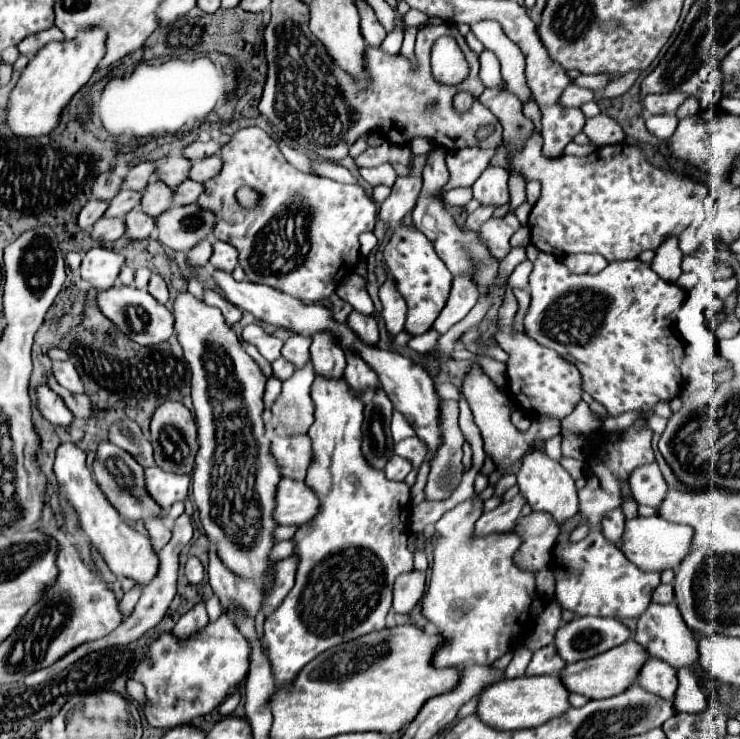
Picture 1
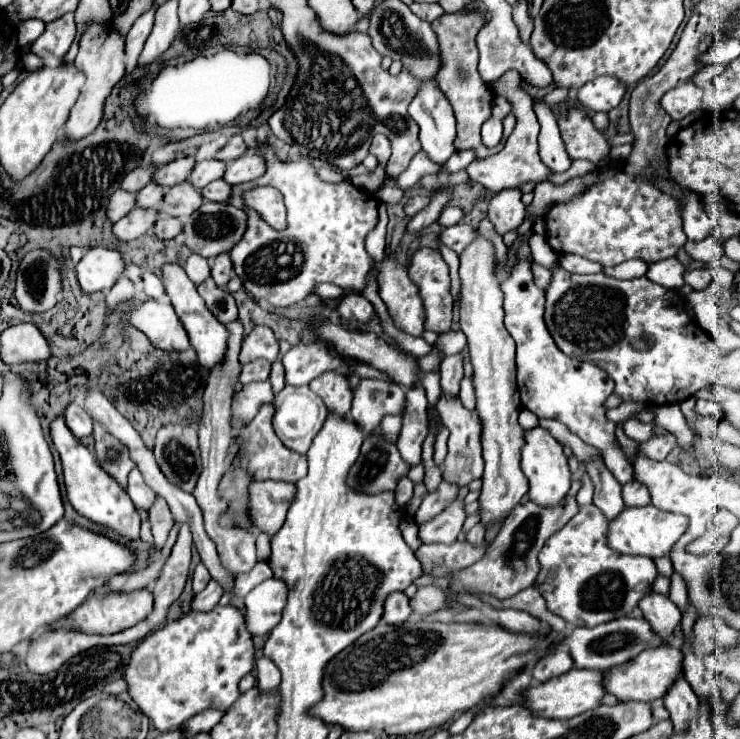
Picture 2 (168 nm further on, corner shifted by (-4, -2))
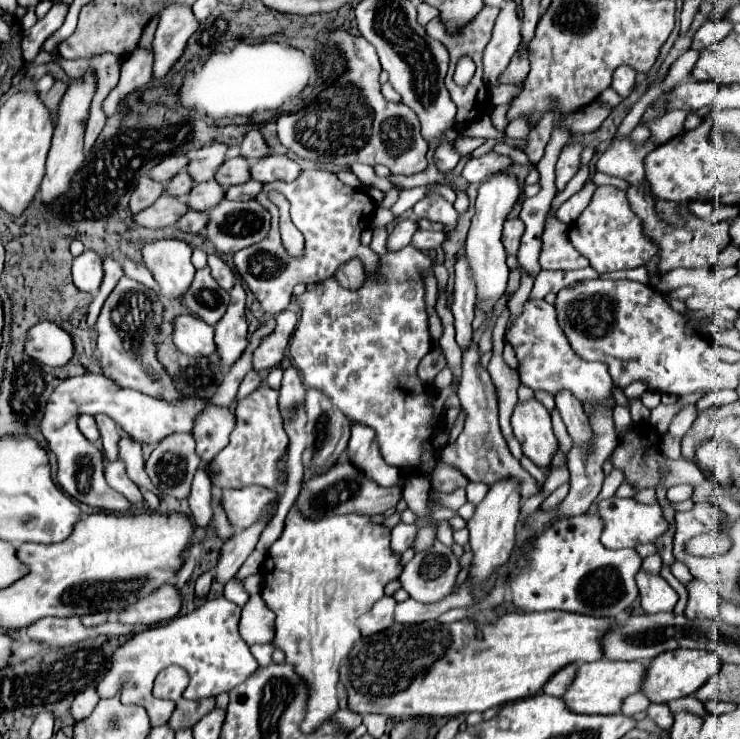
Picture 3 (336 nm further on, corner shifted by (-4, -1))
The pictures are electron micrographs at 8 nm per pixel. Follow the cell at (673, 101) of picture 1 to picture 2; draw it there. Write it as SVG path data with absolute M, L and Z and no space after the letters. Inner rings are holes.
M687 82L687 84L681 84L677 88L671 88L663 98L661 98L661 104L663 104L663 110L679 120L679 118L685 118L687 114L699 110L699 102L703 104L703 96L705 96L705 90Z

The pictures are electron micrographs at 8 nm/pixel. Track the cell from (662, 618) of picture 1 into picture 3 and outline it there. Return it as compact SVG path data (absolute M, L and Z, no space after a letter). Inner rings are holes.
M639 571L637 587L641 597L641 607L645 613L669 613L677 603L677 593L659 575L647 575Z

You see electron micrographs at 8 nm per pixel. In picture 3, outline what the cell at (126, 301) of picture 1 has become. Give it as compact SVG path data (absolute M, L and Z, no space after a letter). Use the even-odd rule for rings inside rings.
M191 313L177 315L173 319L173 343L181 353L193 357L205 357L215 353L213 327Z

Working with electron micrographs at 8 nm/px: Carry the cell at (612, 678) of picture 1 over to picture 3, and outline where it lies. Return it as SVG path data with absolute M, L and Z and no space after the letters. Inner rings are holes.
M697 649L665 651L663 655L657 655L657 659L649 661L647 671L643 673L643 695L651 703L669 703L673 699L687 697L695 693L711 675L715 675L717 669L719 659L711 651L697 651Z

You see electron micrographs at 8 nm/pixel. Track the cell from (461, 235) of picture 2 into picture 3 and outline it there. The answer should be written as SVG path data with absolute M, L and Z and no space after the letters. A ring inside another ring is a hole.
M419 229L419 231L413 235L411 245L413 245L415 249L437 249L437 247L441 247L445 241L447 241L447 235L445 235L443 231L421 231L421 229Z

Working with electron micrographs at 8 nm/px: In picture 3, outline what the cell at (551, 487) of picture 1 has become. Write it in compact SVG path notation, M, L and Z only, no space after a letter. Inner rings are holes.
M535 399L517 403L511 425L521 443L523 455L529 457L537 467L549 469L557 453L557 437L553 433L549 411Z

